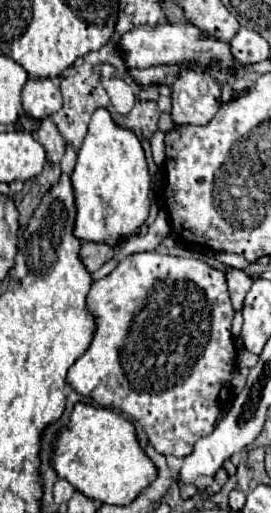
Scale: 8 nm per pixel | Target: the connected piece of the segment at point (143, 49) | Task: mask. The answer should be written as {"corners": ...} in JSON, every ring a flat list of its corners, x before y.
{"corners":[[165,23,159,27,135,27,119,37,117,49,123,53,127,67,151,67,151,65,169,65,169,63,185,63,185,59,197,59,197,55,213,55,213,59,221,59,223,67,235,63,229,45,219,39,201,39,201,31,195,25,177,25]]}

